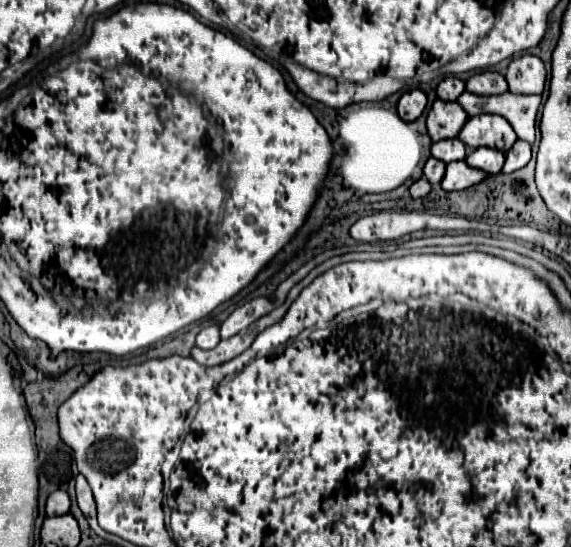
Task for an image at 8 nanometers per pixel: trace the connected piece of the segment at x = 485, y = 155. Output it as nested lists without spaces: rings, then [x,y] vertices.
[[[484,146],[474,148],[466,156],[468,166],[484,170],[488,174],[498,174],[502,170],[502,166],[504,166],[504,160],[506,160],[506,156],[502,152],[496,152],[496,148],[484,148]]]

